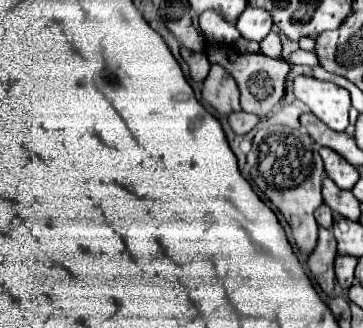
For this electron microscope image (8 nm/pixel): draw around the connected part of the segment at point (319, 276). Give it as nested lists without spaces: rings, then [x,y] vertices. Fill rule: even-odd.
[[[319,228],[317,246],[307,258],[307,266],[309,266],[311,274],[319,282],[321,290],[329,296],[333,294],[333,288],[335,288],[335,272],[333,272],[333,260],[337,256],[335,246],[337,246],[337,242],[333,238],[333,232],[327,228]]]

